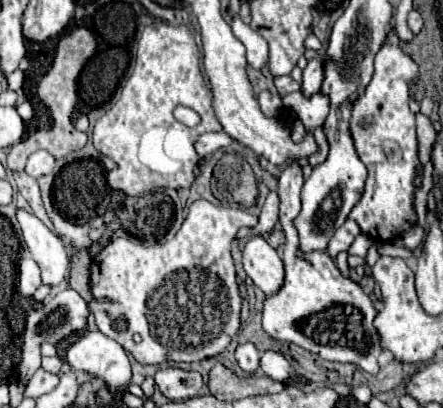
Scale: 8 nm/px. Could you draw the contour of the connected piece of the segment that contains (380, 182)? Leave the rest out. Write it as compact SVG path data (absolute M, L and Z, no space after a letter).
M390 30L386 44L374 58L374 76L364 94L354 100L350 112L350 136L358 158L368 168L368 178L362 200L354 206L348 218L360 226L360 232L376 242L394 240L418 222L412 202L418 192L414 180L418 176L420 162L414 114L408 108L408 82L414 80L414 74L418 74L418 66L398 50L398 34L396 30Z

